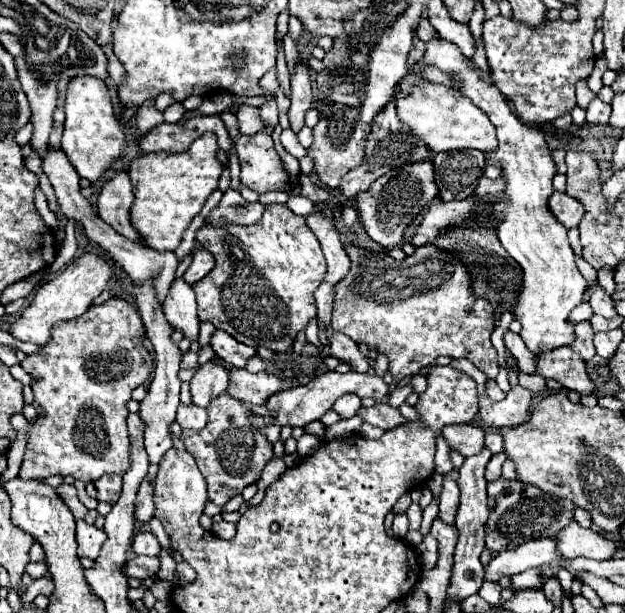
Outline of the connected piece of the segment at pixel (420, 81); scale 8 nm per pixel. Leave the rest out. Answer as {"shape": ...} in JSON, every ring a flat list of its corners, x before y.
{"shape":[[407,73,397,85,393,93,393,101,397,105,397,117,401,123,405,123,413,137,423,141,423,145,435,155,439,151,455,151,455,149,479,149,487,151,497,145,495,127,485,117,483,111,479,111,471,99,463,97,461,93,455,93,447,85,431,83,417,73]]}

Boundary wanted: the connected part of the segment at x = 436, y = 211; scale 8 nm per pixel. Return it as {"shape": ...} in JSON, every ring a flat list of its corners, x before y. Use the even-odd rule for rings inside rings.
{"shape":[[441,199,433,201,421,225,417,227,411,245,421,247,425,243,431,243,443,229,447,229,447,225,465,225,473,215,473,201,475,199,449,201,449,203,443,203]]}

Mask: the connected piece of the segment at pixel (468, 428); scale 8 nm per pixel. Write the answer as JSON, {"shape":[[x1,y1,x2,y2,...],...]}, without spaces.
{"shape":[[449,425,443,427,443,437,453,451,469,457,471,453,479,453,479,449,483,447,485,431,475,425]]}

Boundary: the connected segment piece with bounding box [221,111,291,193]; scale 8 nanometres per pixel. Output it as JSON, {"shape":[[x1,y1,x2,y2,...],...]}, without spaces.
{"shape":[[223,111,221,119,223,119,231,139,235,141,235,147,237,147,237,153,239,153,241,183,247,189,253,189,257,193,267,193,267,191,285,191,285,193,289,193,291,191,291,179,289,179,289,173,285,171,285,167,281,163,281,157,275,151,275,145,273,145,273,139,271,139,271,129,261,129,259,133,247,137,247,135,239,135,235,113]]}

